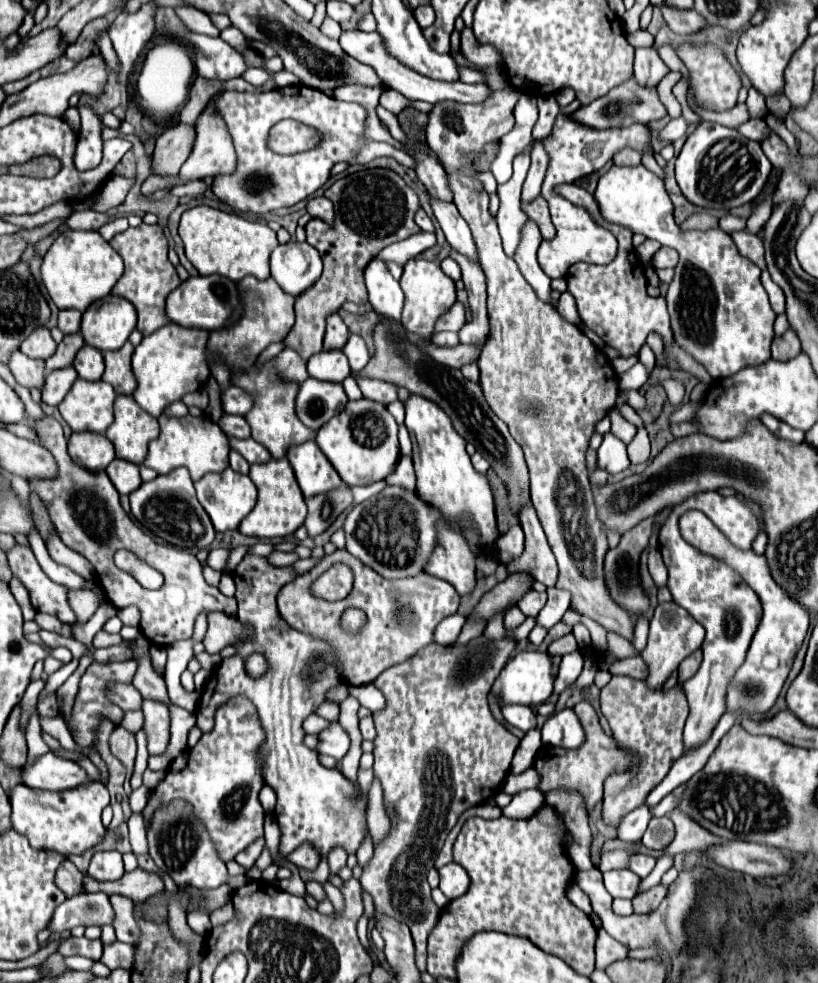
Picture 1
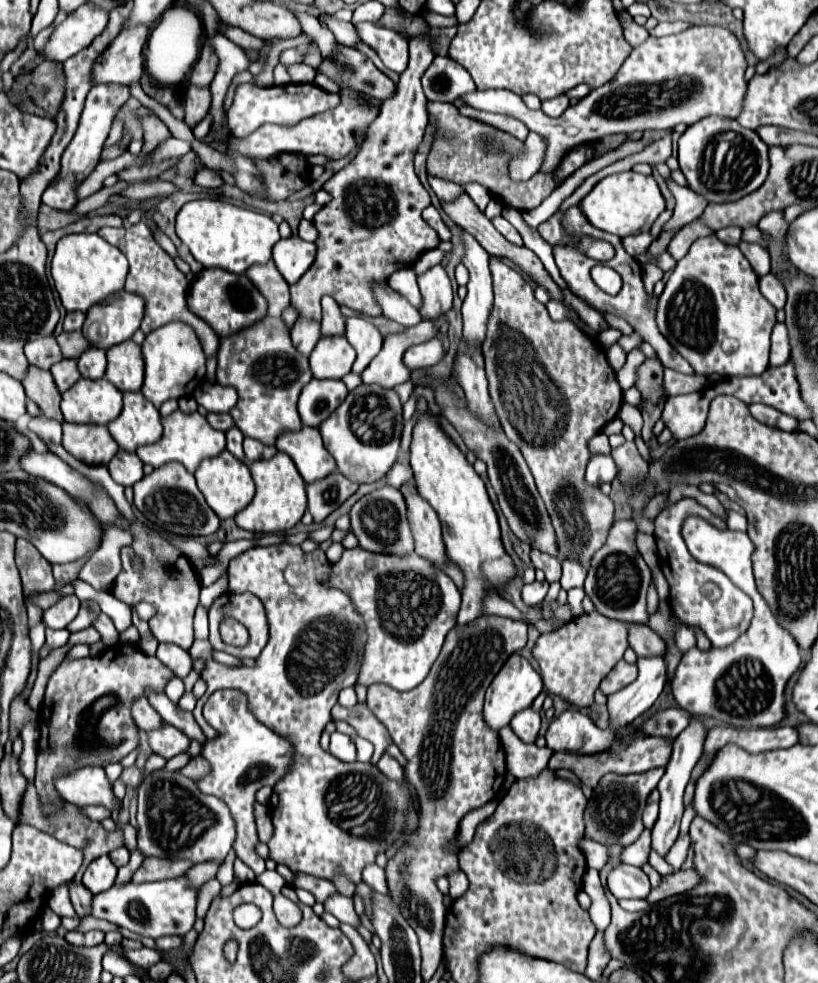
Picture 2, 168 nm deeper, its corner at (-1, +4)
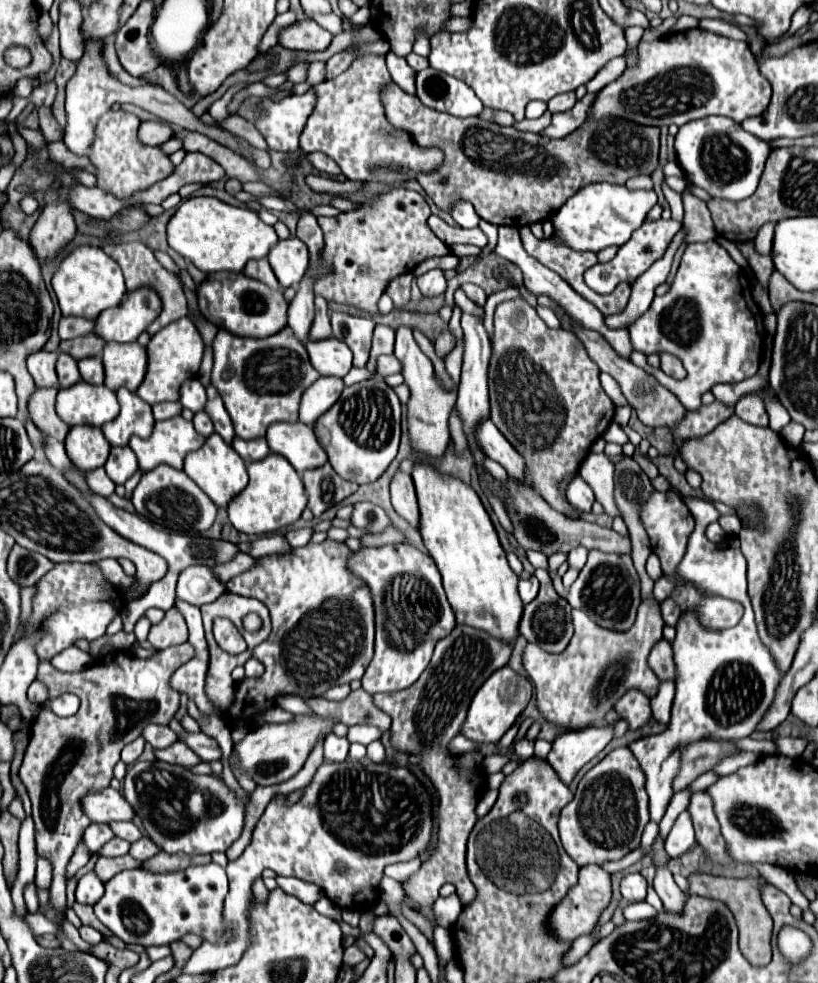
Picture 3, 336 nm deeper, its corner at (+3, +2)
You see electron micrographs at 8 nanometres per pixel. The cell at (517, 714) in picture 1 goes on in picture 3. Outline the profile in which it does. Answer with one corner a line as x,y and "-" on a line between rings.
519,740
517,744
515,744
515,754
521,758
521,760
527,760
527,758
531,758
533,756
533,742
529,742
529,740

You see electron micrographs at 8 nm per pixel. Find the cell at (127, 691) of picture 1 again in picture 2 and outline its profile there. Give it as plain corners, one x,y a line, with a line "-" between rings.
141,696
141,698
137,698
135,702
133,702
133,708
131,708
131,712
133,712
133,720
135,720
135,724
141,728
141,730
153,730
153,728
159,728
161,726
161,716
151,708
151,704

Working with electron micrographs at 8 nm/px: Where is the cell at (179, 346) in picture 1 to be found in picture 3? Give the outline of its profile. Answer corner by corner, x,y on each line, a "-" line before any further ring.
181,318
169,326
165,326
161,332
157,332
149,346
147,346
147,354
149,354
149,368
147,368
147,376
143,380
143,384
137,388
137,394
147,402
147,404
157,404
157,402
165,402
165,400
179,400
179,388
181,384
191,378
197,376
199,372
199,364
201,364
201,356
203,356
203,338
197,332
195,324
191,322
191,318

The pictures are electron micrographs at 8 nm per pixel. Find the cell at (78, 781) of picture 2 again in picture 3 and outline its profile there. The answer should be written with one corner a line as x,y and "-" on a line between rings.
111,786
103,792
85,796
83,812
91,822
125,822
133,820
135,816
135,810
129,806
129,802
121,796
119,790
113,790

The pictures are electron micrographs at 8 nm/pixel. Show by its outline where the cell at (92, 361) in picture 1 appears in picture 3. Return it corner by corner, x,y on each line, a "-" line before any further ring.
99,356
79,360
79,372
81,372
81,378
89,384
103,384
103,380
105,380
103,362

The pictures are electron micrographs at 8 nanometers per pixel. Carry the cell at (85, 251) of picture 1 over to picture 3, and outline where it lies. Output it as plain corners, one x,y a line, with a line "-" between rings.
79,246
67,258
63,258
51,284
63,316
83,316
89,320
95,320
105,308
117,306
125,294
121,268
113,258
95,246

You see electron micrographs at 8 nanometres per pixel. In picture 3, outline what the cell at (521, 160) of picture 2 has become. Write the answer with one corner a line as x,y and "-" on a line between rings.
587,92
581,100
577,100
577,104
569,112
553,114
551,126
545,128
541,134
547,138
565,138
573,130
577,130
585,122
585,110
589,110
589,102
593,102
593,98
595,94

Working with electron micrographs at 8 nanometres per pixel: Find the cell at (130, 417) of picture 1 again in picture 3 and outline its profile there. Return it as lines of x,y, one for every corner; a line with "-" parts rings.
125,388
117,390
117,398
121,404
119,416
101,428
105,438
109,440
109,444
127,446
127,442
133,434
147,438
155,424
151,406
147,402
143,402
135,392
129,392

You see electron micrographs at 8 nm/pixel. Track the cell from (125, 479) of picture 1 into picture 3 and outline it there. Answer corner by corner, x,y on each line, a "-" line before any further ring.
129,446
111,448
111,456
105,464
109,478
115,484
125,484
137,472
137,458

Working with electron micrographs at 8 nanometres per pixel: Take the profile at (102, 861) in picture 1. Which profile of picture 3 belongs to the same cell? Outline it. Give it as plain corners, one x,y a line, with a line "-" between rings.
87,872
79,884
77,884
77,902
79,904
87,904
87,906
95,906
97,900
103,896
103,882
97,878
95,872

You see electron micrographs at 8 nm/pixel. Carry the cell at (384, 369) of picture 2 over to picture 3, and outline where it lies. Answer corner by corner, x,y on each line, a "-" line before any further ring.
377,324
375,334
373,334
373,348
371,348
371,358
367,362
367,368
375,374
375,360
381,354
393,354
393,344
395,344
395,330
391,326

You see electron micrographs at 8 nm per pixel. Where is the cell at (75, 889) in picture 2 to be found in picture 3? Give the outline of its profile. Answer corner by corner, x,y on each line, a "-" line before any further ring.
75,904
75,906
73,906
73,910
77,912
77,916
81,918
81,922
83,922
85,926
93,926
95,930
99,930
99,932
103,934
103,938
105,938
105,940
107,940
109,936
113,936
113,934
111,934
111,932
109,932
109,930
107,930
99,920
97,920
97,916
95,916
95,912
93,912
93,908
91,908
91,906

